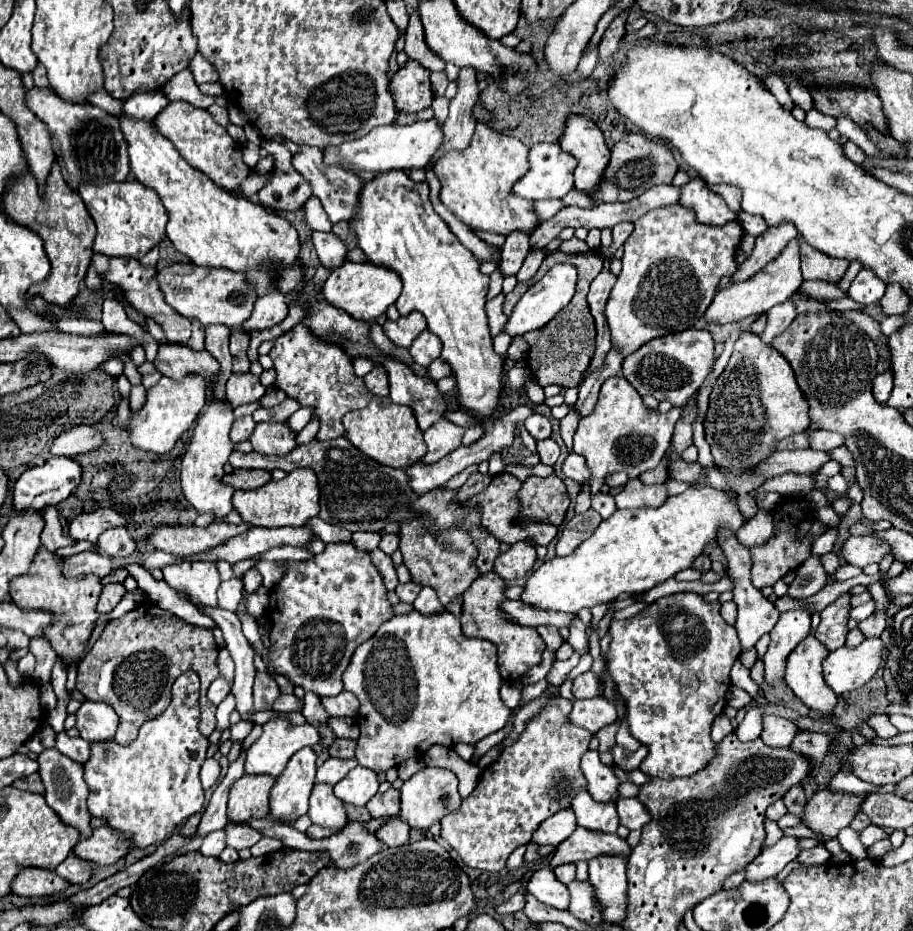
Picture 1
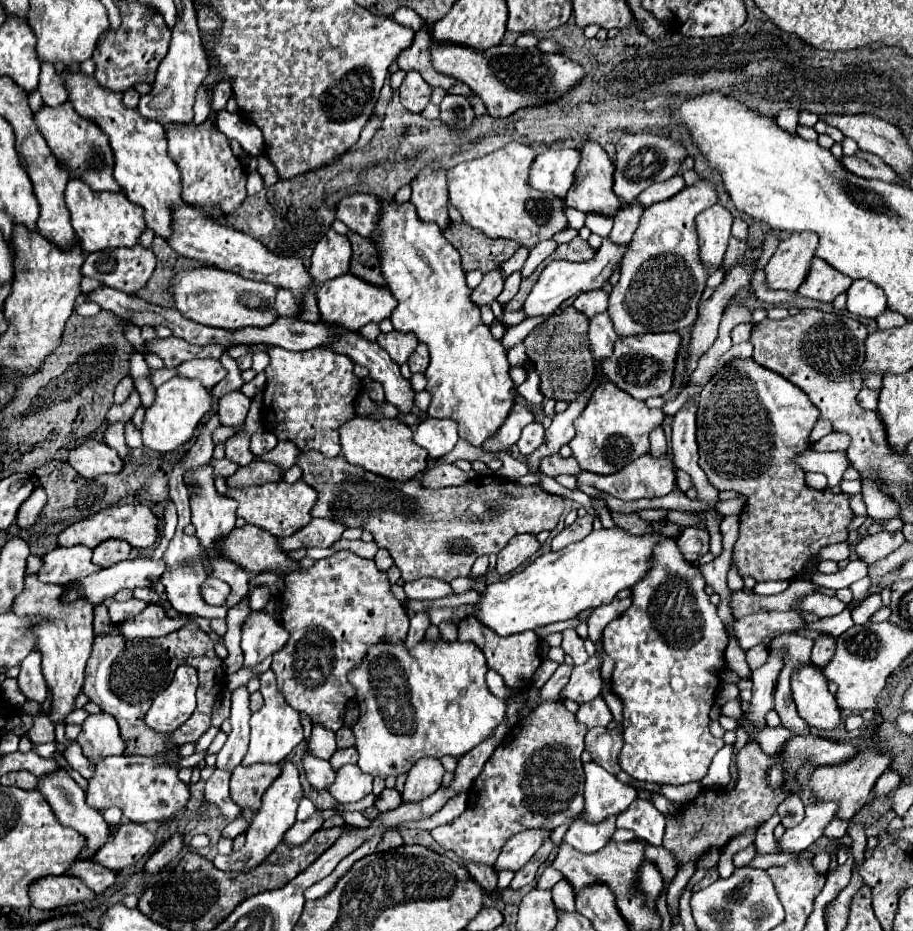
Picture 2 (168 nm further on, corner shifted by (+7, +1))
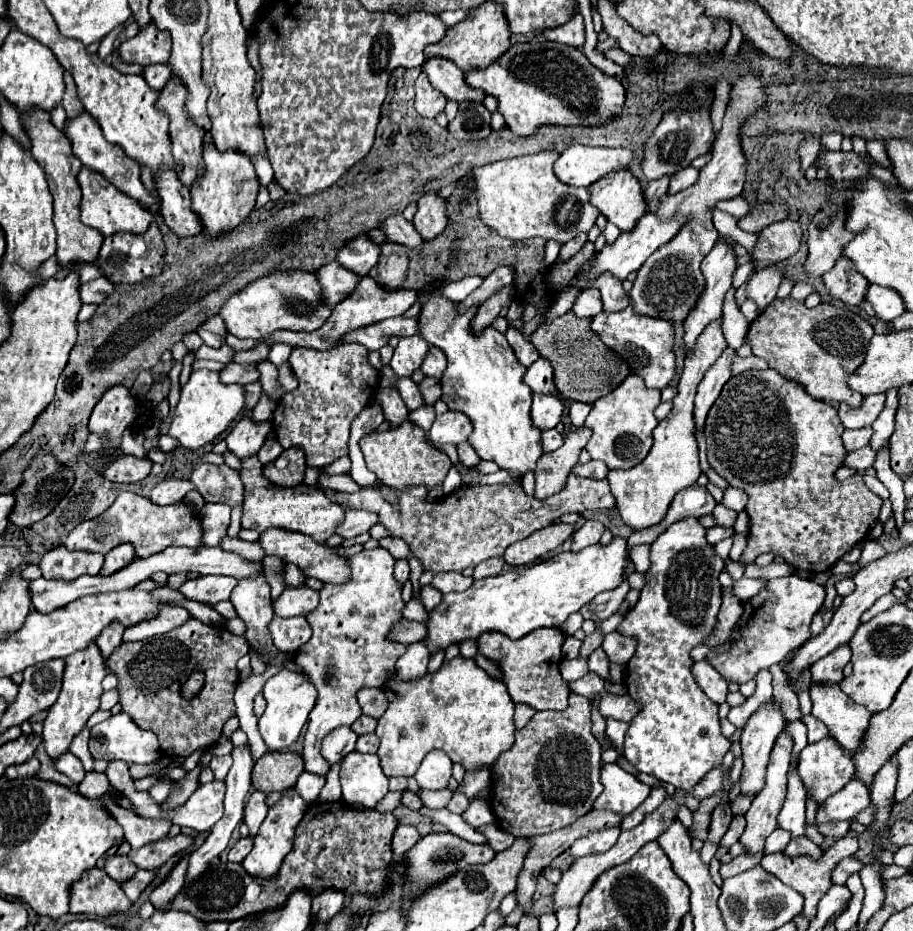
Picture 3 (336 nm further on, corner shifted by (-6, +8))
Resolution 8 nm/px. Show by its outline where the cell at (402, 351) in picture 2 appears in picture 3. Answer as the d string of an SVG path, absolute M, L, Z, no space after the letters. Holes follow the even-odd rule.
M403 336L403 338L399 338L399 344L395 348L395 354L393 354L393 360L389 366L399 376L411 376L413 370L421 366L427 352L429 352L429 344L423 338Z

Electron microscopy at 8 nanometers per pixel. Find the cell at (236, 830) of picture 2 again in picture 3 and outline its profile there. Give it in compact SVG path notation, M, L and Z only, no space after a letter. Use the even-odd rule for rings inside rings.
M253 792L247 800L247 806L245 806L245 818L243 822L249 826L249 834L255 836L261 822L265 820L267 816L267 810L269 810L269 804L267 804L267 796L263 792Z

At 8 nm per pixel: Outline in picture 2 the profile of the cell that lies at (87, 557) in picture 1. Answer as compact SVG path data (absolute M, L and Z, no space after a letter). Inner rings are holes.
M84 545L76 547L56 547L44 555L44 565L38 571L42 583L66 585L72 579L96 573L100 567L92 563L92 549Z

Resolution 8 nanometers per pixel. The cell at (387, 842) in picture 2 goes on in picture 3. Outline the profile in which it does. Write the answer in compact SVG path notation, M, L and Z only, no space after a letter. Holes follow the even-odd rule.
M397 826L395 834L393 834L393 854L395 858L403 856L409 848L413 848L419 840L419 832L415 826Z

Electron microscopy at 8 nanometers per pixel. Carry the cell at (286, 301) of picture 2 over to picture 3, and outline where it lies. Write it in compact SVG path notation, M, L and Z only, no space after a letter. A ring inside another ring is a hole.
M337 262L321 266L315 272L315 276L321 286L323 304L327 304L329 308L333 308L337 302L341 302L353 290L353 286L357 286L357 282L359 282L357 274L351 274Z

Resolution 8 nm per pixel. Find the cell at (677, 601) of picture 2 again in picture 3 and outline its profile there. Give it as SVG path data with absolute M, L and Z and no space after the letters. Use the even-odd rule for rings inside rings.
M685 518L685 520L679 520L679 522L671 524L671 526L651 544L651 554L649 554L649 558L651 558L651 568L649 568L647 574L645 574L645 586L643 586L643 590L641 590L641 598L639 598L639 602L635 604L635 608L633 608L631 612L627 612L627 616L623 618L623 622L621 622L619 628L617 628L619 634L629 636L629 638L635 638L635 642L637 642L635 654L633 654L631 660L627 662L627 678L625 678L625 684L627 684L629 696L639 704L639 712L637 712L637 716L631 720L631 726L629 726L629 730L627 730L627 734L625 734L623 756L625 756L639 772L651 774L651 776L655 776L655 778L659 778L659 780L663 780L663 782L673 784L675 788L691 790L703 776L707 776L713 768L717 768L717 766L721 764L723 756L725 756L725 754L729 752L729 748L731 748L729 738L725 738L725 736L721 734L719 716L717 716L719 706L717 706L713 700L709 700L709 698L705 696L705 692L701 690L701 686L697 684L697 680L695 680L695 676L693 676L693 672L691 672L691 666L693 666L691 650L693 650L695 646L705 644L705 640L711 638L713 632L715 632L715 628L717 628L717 614L719 614L719 608L721 608L721 594L723 594L723 588L721 588L721 584L719 584L717 578L719 578L719 574L721 574L721 570L723 570L725 564L723 564L723 558L715 554L713 546L707 544L707 540L705 540L705 528L697 522L697 518Z

